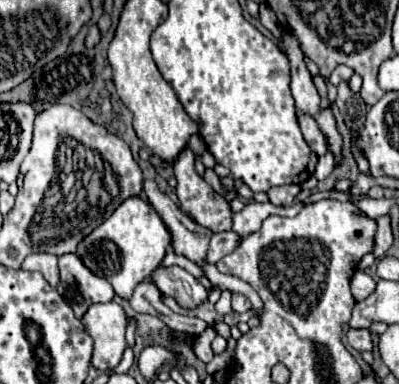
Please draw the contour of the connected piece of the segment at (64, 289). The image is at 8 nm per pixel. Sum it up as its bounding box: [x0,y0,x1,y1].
[57,254,115,318]

